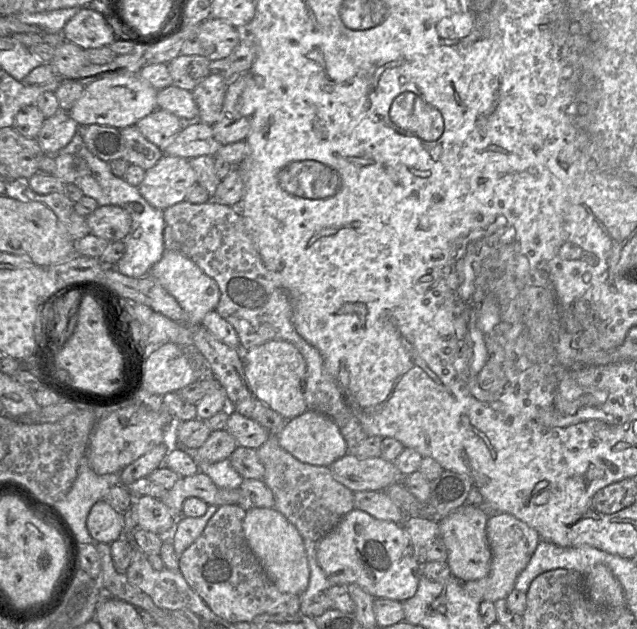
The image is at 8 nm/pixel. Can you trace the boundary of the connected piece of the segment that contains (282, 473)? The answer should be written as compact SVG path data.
M270 433L267 441L256 451L265 468L262 480L274 496L274 508L297 528L303 539L320 541L347 513L354 509L354 492L333 477L329 466L316 466L299 461L279 445L277 434Z

